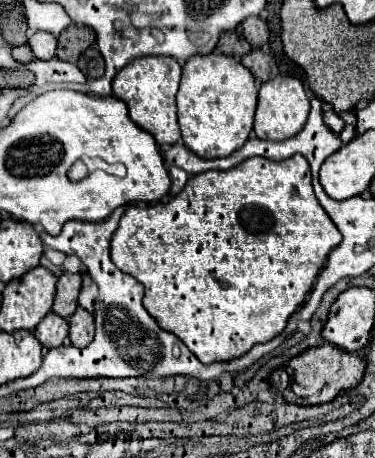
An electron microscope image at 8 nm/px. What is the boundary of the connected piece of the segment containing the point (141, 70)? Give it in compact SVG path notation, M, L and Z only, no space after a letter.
M138 57L112 81L114 97L122 99L128 105L130 119L148 131L158 145L172 145L180 139L180 129L176 121L176 91L180 83L182 67L172 57Z

